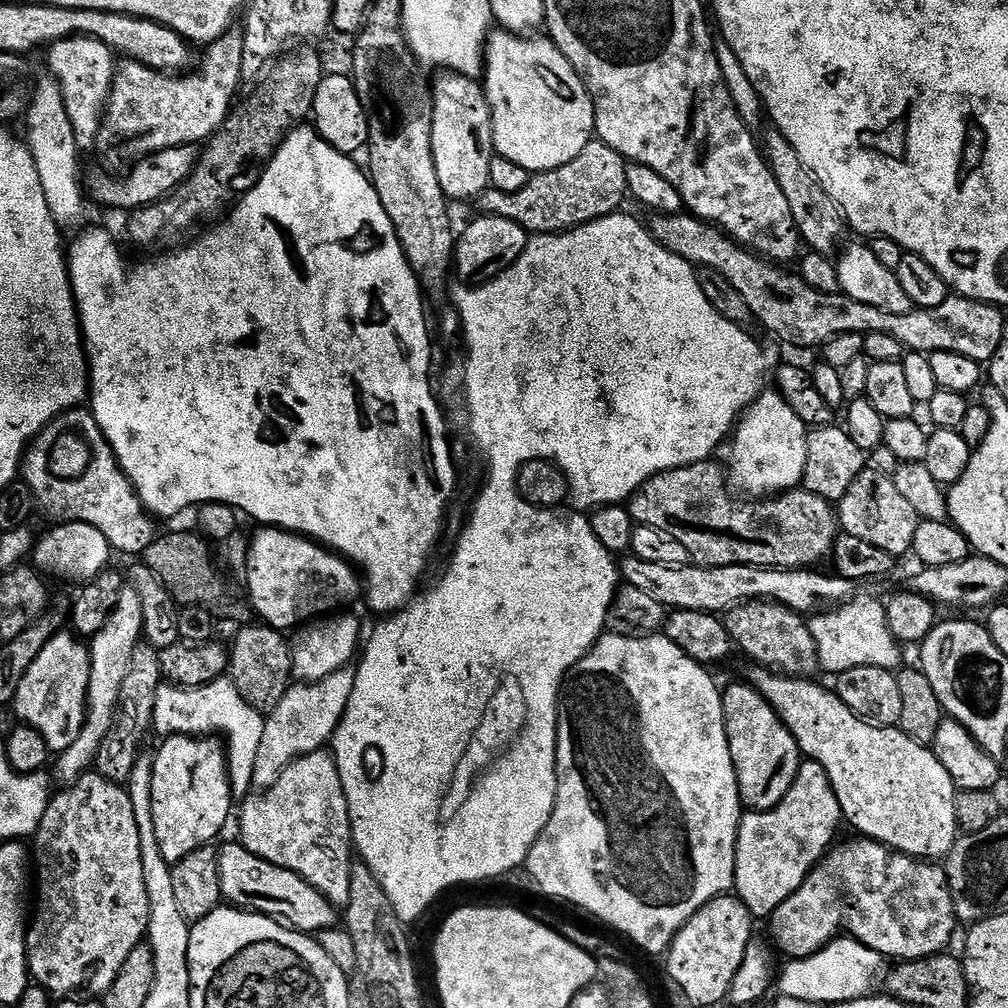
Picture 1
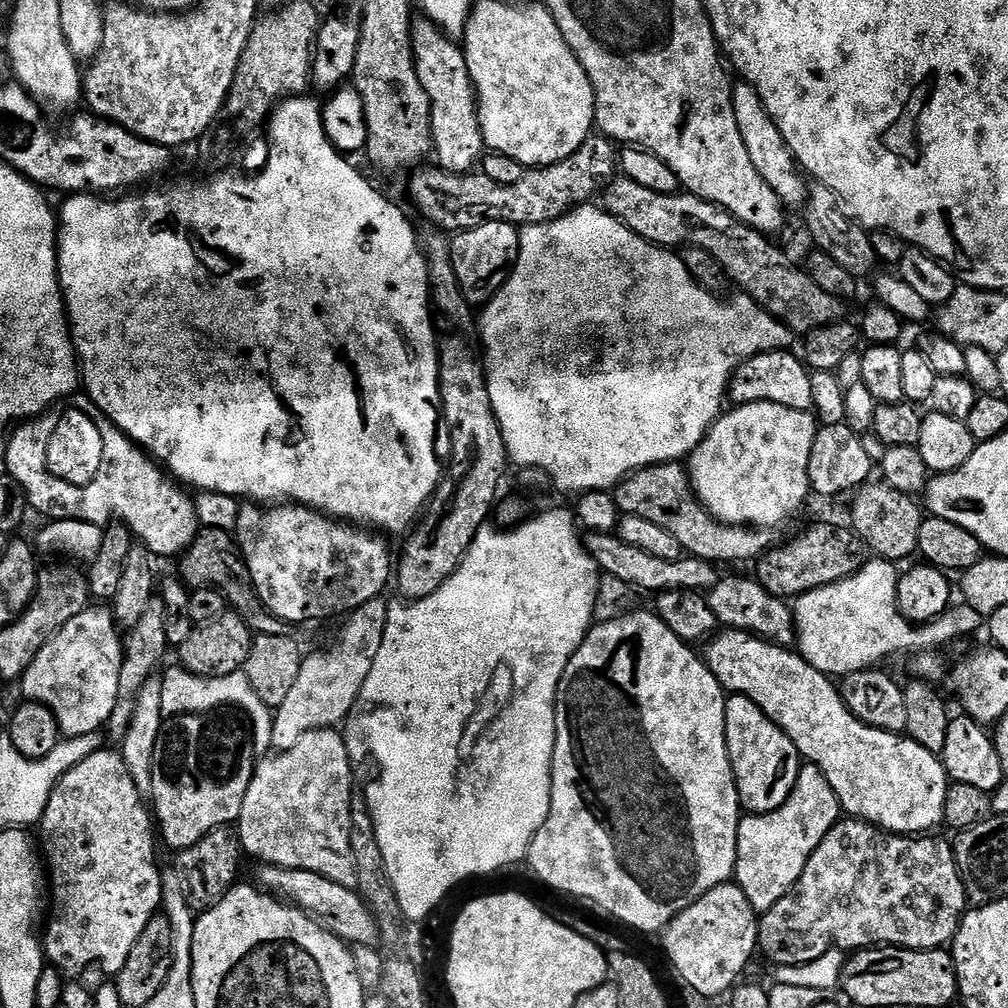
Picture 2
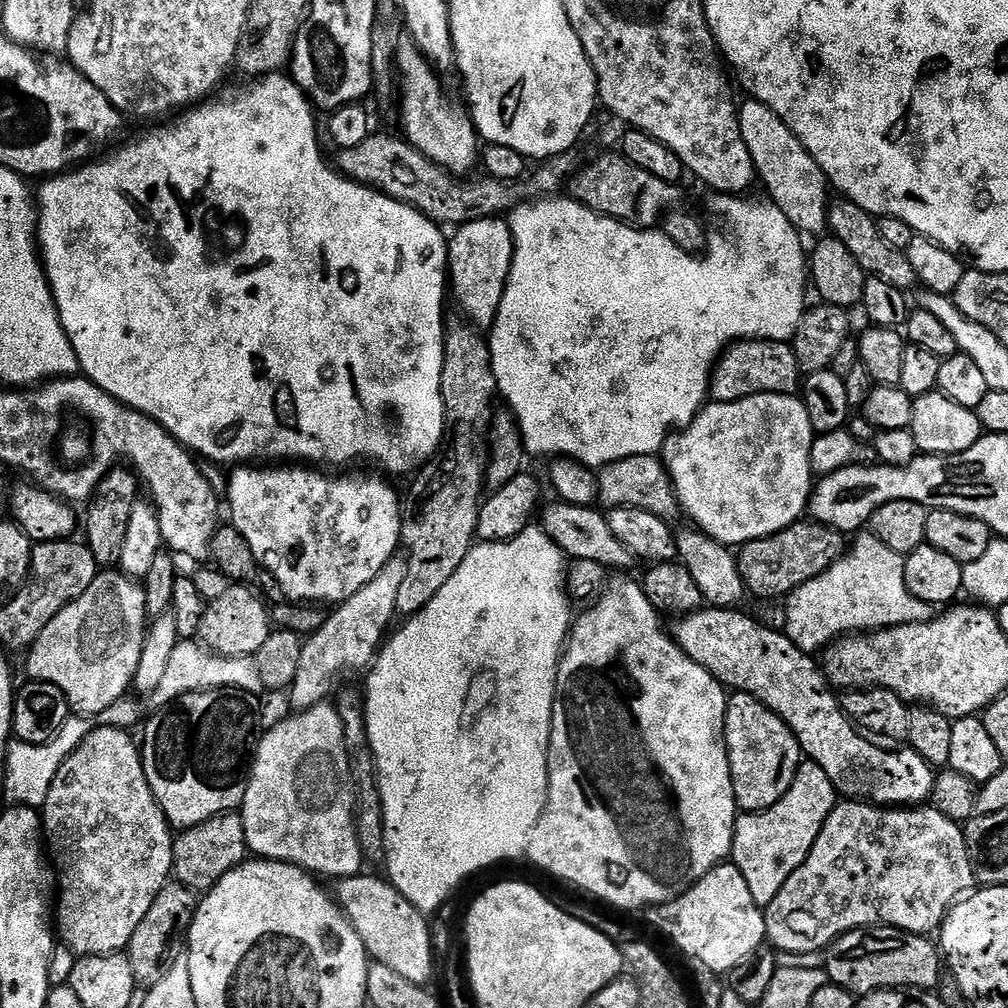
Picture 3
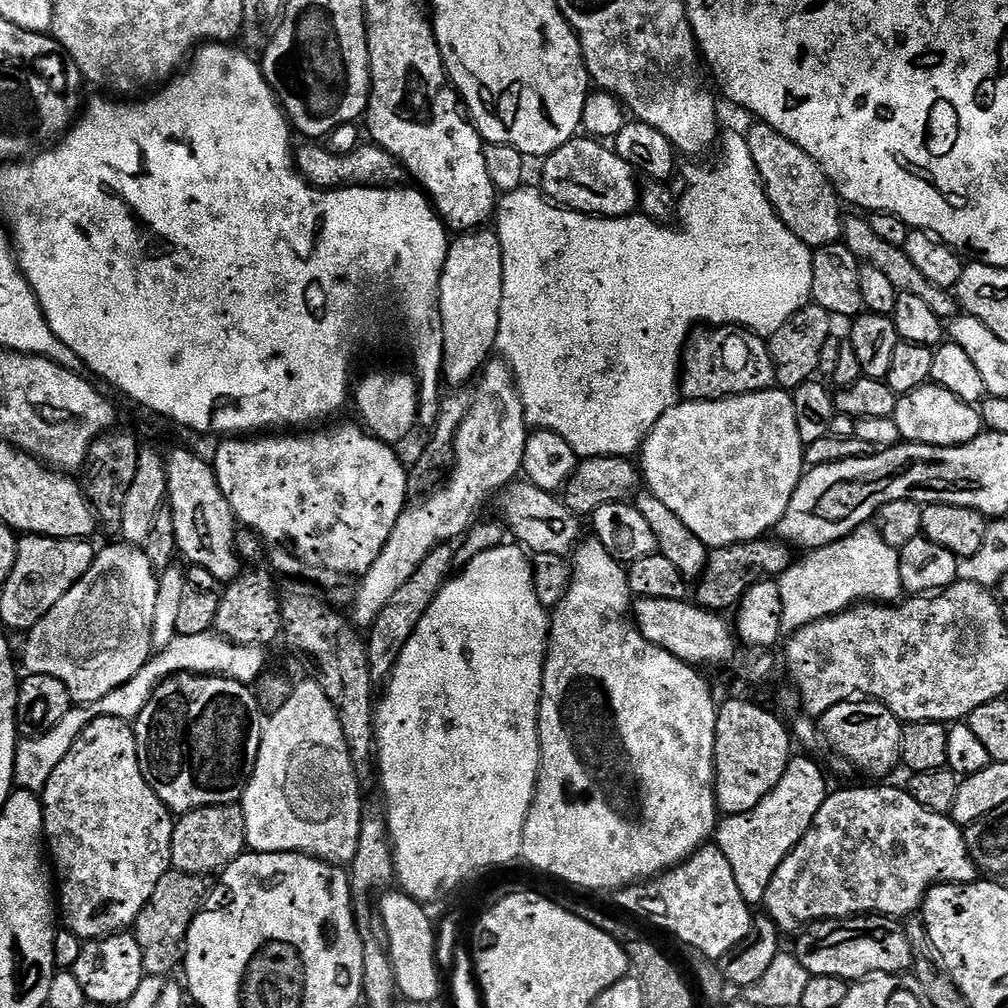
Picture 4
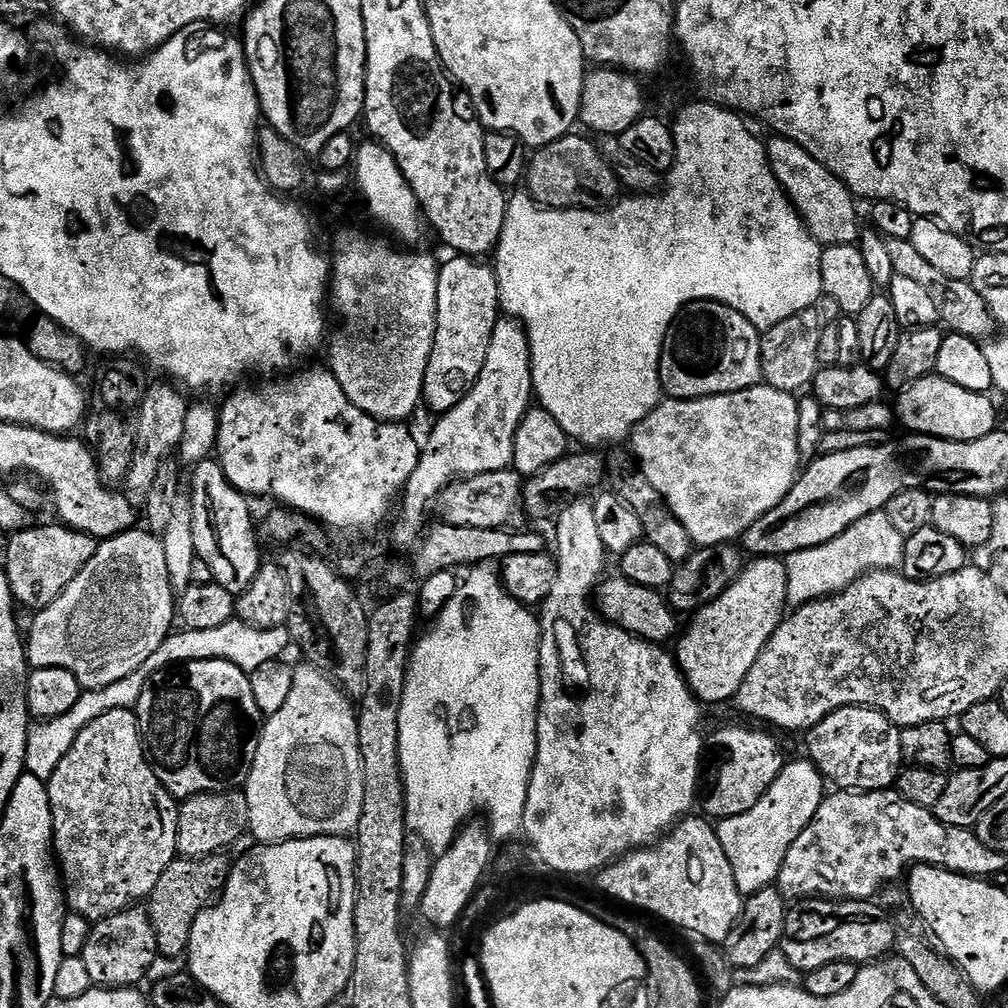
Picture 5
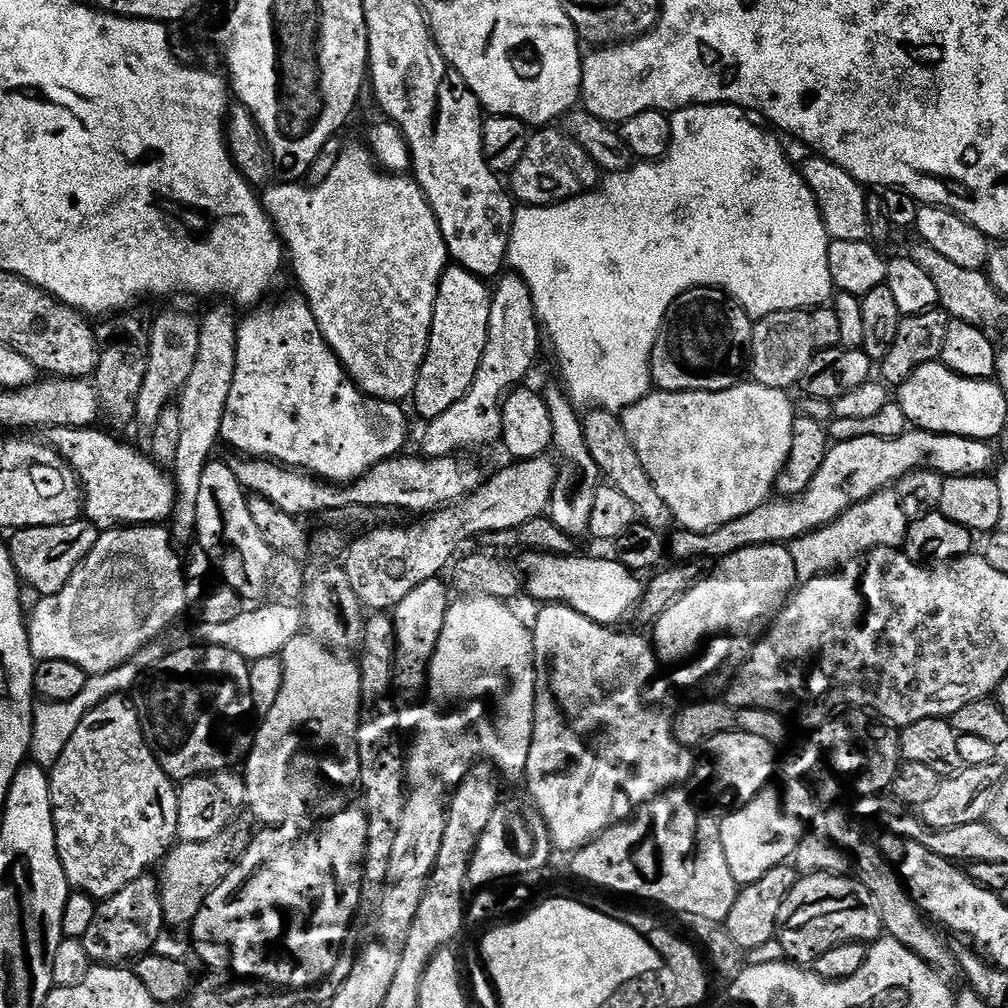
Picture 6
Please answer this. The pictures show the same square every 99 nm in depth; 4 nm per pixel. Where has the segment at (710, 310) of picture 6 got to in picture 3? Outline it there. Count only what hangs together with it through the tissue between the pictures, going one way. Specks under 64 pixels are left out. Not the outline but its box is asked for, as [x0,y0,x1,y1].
[710,340,797,402]

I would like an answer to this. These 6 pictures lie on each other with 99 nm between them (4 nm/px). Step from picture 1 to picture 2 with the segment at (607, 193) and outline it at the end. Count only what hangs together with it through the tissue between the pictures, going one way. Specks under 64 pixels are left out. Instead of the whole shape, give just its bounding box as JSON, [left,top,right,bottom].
[411,134,618,234]

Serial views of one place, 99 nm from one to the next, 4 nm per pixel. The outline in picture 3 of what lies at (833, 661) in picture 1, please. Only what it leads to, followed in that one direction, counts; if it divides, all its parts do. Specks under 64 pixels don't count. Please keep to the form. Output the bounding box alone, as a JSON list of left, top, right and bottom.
[782,535,933,653]

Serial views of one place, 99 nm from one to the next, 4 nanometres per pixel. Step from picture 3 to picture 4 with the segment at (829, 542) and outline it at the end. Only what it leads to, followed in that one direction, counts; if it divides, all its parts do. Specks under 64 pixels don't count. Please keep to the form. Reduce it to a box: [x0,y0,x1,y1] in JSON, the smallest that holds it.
[694,538,793,613]

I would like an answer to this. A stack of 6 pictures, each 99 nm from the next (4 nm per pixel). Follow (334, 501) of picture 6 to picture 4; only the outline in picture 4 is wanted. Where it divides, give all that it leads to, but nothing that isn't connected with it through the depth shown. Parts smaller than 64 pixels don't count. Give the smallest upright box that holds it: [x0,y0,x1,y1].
[499,482,581,557]

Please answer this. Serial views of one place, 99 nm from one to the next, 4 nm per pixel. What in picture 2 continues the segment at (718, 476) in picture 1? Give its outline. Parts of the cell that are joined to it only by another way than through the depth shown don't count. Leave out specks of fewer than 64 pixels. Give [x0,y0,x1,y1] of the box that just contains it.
[614,462,774,565]

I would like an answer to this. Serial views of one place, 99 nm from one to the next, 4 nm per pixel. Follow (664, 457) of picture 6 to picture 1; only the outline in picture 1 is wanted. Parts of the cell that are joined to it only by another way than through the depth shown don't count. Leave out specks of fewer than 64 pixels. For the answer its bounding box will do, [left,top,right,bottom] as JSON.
[726,391,809,498]

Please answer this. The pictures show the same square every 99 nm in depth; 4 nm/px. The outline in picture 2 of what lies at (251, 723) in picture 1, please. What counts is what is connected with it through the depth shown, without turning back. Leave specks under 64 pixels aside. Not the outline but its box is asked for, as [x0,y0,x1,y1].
[161,666,273,748]

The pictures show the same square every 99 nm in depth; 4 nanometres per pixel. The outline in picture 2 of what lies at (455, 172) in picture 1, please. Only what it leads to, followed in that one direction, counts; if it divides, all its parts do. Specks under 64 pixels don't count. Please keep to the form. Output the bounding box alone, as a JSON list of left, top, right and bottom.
[412,18,485,174]

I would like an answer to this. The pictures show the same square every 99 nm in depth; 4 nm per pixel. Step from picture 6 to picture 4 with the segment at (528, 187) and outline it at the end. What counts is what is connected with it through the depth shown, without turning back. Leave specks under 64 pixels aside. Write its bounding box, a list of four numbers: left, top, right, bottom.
[538,138,642,218]

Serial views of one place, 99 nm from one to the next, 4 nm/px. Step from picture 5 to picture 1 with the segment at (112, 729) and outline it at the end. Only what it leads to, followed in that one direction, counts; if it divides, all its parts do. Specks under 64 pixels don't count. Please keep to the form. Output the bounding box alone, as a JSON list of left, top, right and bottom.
[26,770,151,998]

